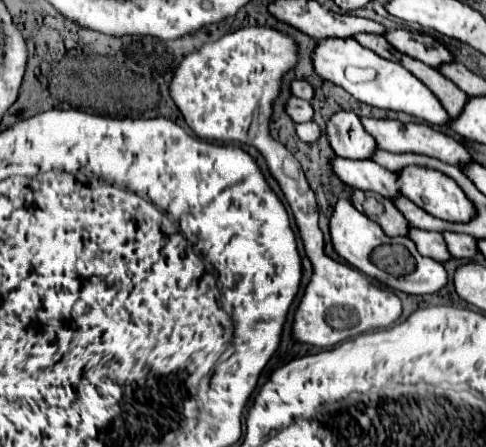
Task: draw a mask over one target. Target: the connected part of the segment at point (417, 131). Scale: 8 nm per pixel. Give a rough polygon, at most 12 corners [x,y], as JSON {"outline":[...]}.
{"outline":[[360,119],[378,149],[424,153],[456,167],[458,141],[426,123]]}

